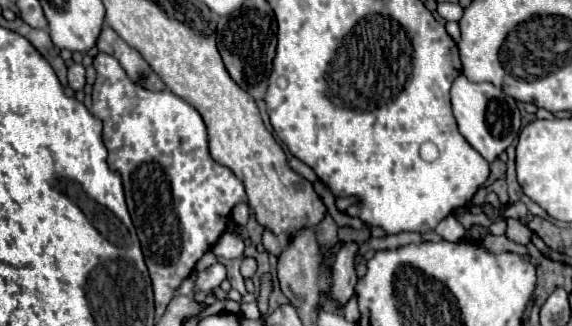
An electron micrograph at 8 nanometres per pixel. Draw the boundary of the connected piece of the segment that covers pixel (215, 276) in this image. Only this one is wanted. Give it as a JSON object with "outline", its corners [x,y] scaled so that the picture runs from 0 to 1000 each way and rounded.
{"outline":[[[379,804],[379,810],[365,816],[362,828],[344,834],[344,859],[341,859],[337,890],[341,890],[341,896],[372,896],[372,890],[393,859],[393,847],[397,847],[393,816]]]}

